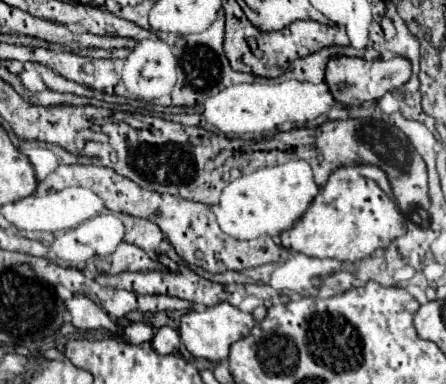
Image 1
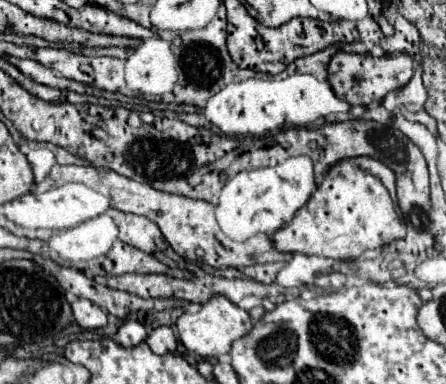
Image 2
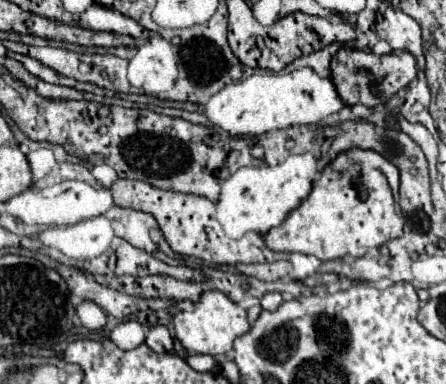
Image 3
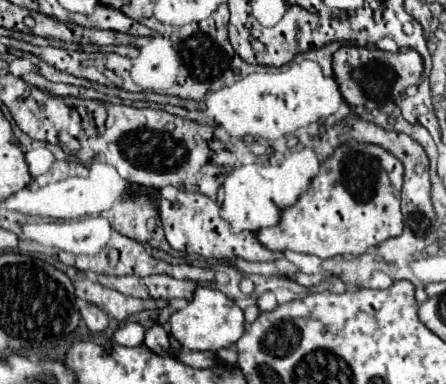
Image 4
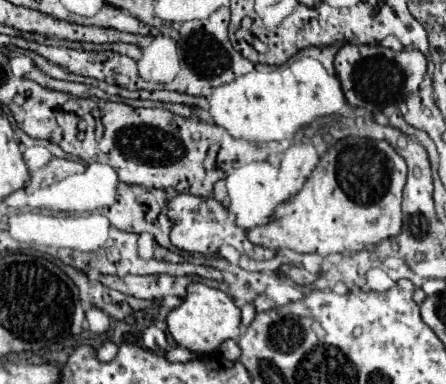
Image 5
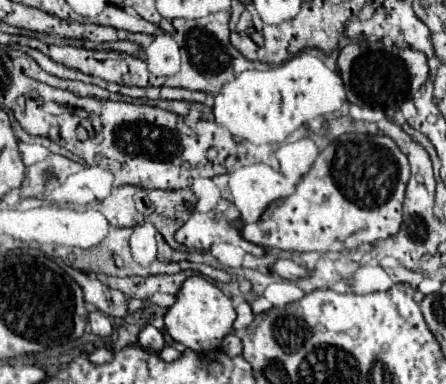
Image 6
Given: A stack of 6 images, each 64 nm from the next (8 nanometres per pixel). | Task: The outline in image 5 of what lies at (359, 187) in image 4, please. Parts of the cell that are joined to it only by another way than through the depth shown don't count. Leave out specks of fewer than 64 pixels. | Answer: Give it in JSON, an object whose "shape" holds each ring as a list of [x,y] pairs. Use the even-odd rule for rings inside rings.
{"shape":[[[356,136],[342,138],[326,150],[300,192],[276,206],[268,224],[246,232],[248,240],[270,250],[288,248],[320,256],[348,250],[358,252],[368,244],[378,244],[400,234],[400,202],[406,172],[406,160],[390,142]]]}

